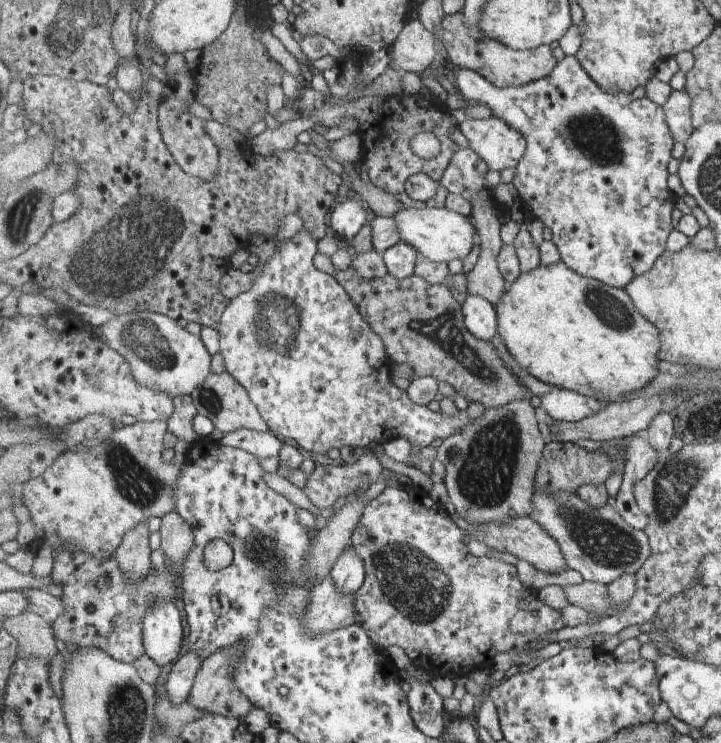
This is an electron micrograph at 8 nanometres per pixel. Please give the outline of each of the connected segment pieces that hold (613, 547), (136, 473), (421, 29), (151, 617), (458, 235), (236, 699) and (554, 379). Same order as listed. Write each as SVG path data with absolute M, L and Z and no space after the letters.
M535 482L532 517L557 539L568 568L577 570L585 581L610 585L625 574L636 574L653 554L647 533L631 526L615 504L592 506L578 492L551 494Z
M139 422L122 429L115 429L111 438L95 448L83 448L79 452L64 451L50 467L37 478L25 483L24 506L30 511L37 535L51 545L54 551L67 542L77 550L93 554L102 561L115 556L124 541L125 534L141 522L153 516L164 517L176 510L177 480L182 465L163 460L163 438L167 434L168 422Z
M408 19L392 48L391 66L399 74L401 70L416 74L427 71L437 58L438 45L438 38L420 20Z
M157 600L144 620L145 652L162 669L177 660L183 648L185 628L179 608L173 602Z
M446 206L438 208L402 208L393 216L399 227L400 242L413 246L417 252L436 263L448 263L453 260L465 260L473 245L477 243L475 226L469 217L450 211Z
M245 642L231 646L231 648L217 650L211 657L205 659L200 673L196 676L189 702L193 706L197 706L199 710L207 710L208 713L215 715L235 716L235 718L243 720L254 706L234 682L235 669L241 662L243 652L245 652Z
M562 260L522 272L513 284L508 284L501 302L496 304L496 311L498 334L507 351L520 367L539 381L606 401L631 396L660 374L660 330L637 310L628 291L581 275Z

